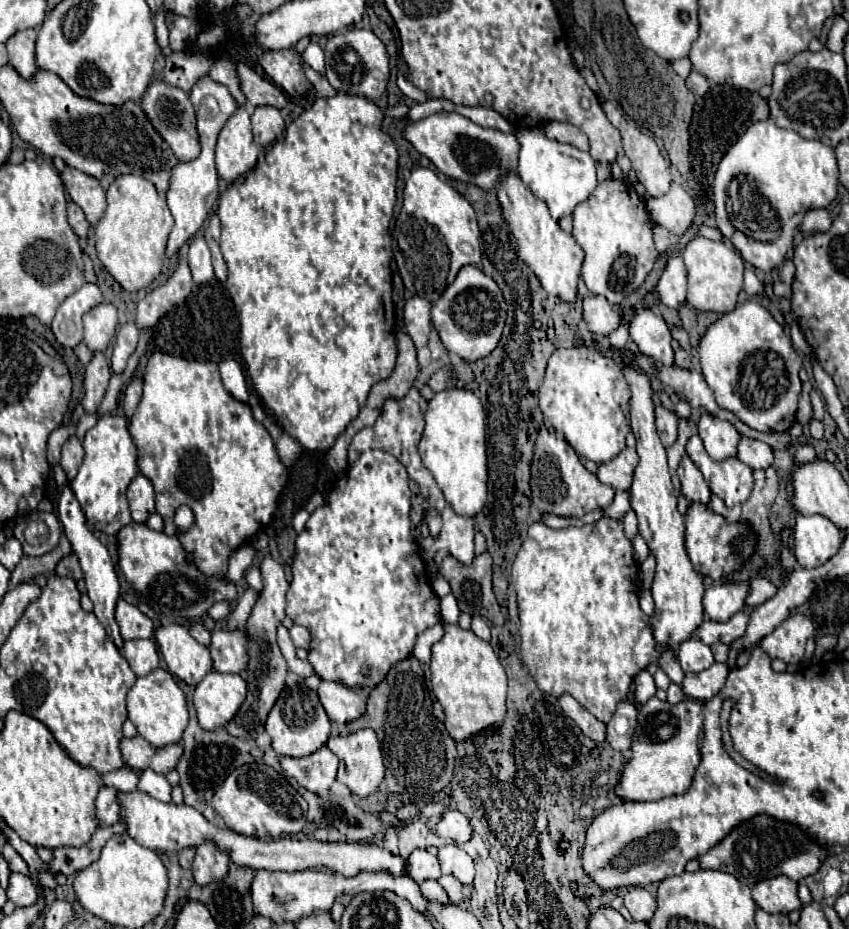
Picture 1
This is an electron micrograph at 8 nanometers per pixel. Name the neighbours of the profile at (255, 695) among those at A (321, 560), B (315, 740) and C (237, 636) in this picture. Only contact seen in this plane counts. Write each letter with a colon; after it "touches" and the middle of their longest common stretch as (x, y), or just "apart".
A: touches (286, 595)
B: touches (271, 709)
C: touches (246, 647)

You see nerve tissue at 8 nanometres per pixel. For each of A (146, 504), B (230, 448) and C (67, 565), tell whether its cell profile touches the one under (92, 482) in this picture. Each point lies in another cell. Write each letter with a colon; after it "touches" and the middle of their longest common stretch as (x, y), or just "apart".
A: touches (127, 498)
B: touches (135, 444)
C: apart

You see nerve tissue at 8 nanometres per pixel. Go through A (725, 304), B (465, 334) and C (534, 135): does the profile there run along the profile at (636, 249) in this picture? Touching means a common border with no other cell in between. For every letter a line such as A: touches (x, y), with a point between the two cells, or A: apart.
A: apart
B: apart
C: touches (585, 199)

